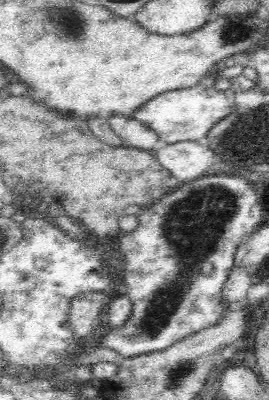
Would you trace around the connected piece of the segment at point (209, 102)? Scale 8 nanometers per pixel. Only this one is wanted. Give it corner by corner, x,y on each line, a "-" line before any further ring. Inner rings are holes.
207,71
196,85
158,95
148,103
144,103
132,117
154,130
159,139
168,145
179,141
204,142
212,127
234,110
234,90
218,88
217,76
217,73

